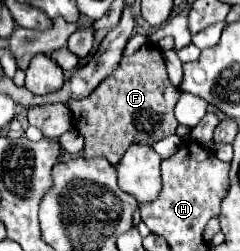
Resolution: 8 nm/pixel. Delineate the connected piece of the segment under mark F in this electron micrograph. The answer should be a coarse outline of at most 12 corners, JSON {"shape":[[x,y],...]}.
{"shape":[[157,46],[65,106],[83,158],[117,166],[131,144],[175,134],[171,84]]}

